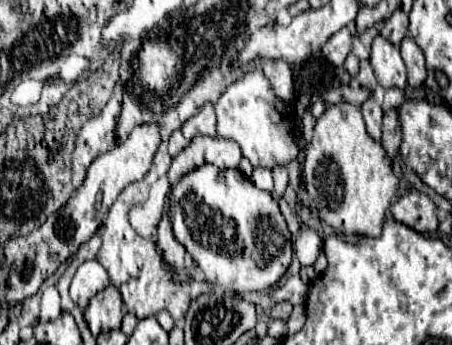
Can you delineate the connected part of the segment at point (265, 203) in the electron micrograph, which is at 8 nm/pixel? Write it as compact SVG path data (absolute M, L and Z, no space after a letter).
M205 164L175 184L169 202L175 238L205 272L209 284L233 292L255 292L271 288L287 272L291 236L279 206L269 192L257 190L239 170L219 170L213 164Z

